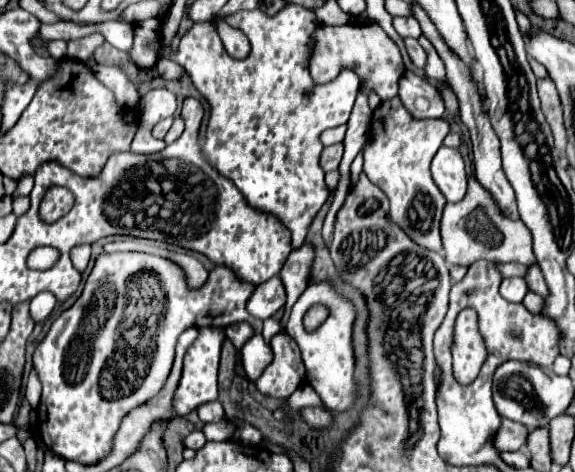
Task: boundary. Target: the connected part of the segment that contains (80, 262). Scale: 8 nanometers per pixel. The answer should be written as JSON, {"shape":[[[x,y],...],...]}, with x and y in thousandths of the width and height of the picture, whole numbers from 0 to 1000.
{"shape":[[[132,521],[125,530],[125,555],[139,576],[146,576],[146,568],[153,564],[153,551],[157,551],[157,521]]]}

